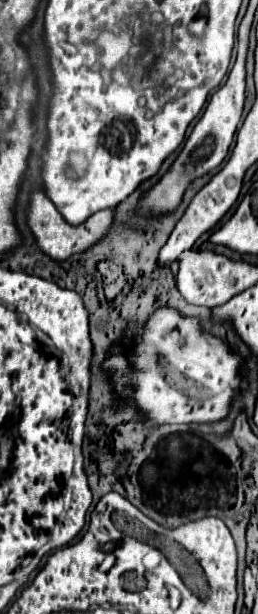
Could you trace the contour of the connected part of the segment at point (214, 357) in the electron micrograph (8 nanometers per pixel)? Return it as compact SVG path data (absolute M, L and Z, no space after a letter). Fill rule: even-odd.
M158 309L142 335L142 341L138 341L134 349L134 357L124 357L122 347L114 345L110 351L110 359L106 359L104 367L112 371L112 379L116 381L116 391L122 397L134 397L138 409L148 417L148 423L160 425L160 423L212 423L228 415L230 401L234 391L240 389L240 359L230 351L226 343L220 339L200 331L198 323L194 319L182 319L176 309ZM134 363L136 371L128 371L128 365ZM170 391L170 397L164 397L162 393Z

